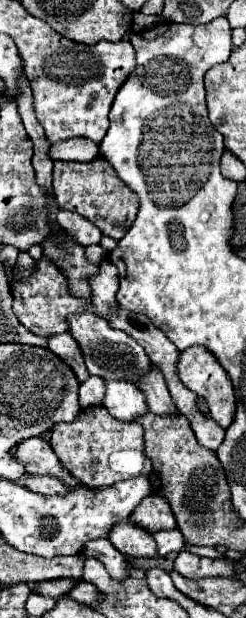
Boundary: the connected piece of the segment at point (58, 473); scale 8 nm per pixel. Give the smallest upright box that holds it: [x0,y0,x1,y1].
[16,438,82,488]

